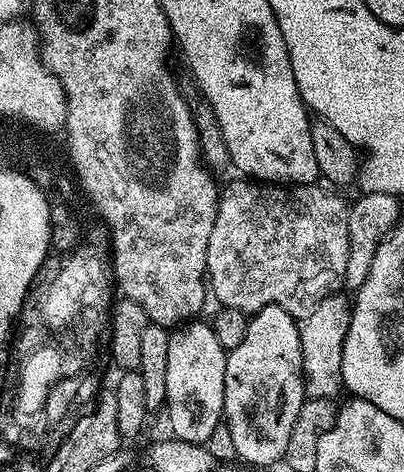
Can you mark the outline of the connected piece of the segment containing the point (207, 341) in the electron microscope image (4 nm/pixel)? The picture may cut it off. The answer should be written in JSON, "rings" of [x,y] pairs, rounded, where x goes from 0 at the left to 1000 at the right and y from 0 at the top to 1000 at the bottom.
{"rings":[[[473,678],[423,699],[418,780],[408,784],[413,850],[408,871],[423,892],[421,917],[453,936],[510,941],[527,907],[554,892],[557,771],[564,744],[537,722],[510,680]]]}

